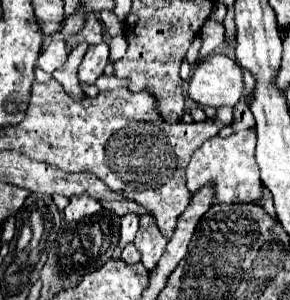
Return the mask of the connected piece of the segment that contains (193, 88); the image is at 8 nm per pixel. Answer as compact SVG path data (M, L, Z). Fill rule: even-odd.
M212 53L208 61L196 63L188 81L188 95L200 107L234 107L244 95L242 67L222 53Z

